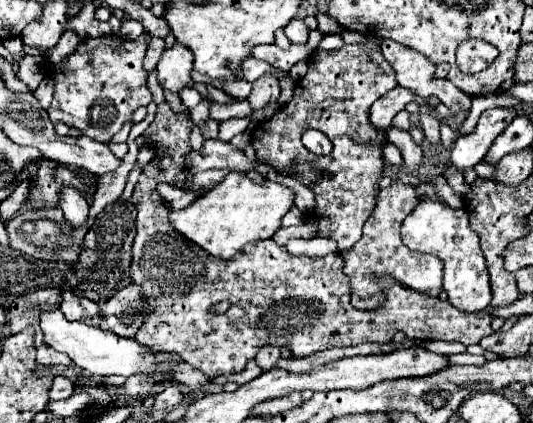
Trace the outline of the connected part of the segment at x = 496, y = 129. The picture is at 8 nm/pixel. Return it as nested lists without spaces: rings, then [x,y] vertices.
[[[514,108],[484,110],[476,130],[468,136],[458,136],[458,140],[454,142],[452,152],[450,152],[454,166],[450,166],[448,174],[446,174],[446,180],[456,190],[456,194],[464,196],[468,192],[468,184],[464,182],[462,172],[472,168],[476,162],[482,162],[482,158],[490,150],[492,142],[496,140],[496,136],[502,134],[510,126],[514,116],[516,116]]]

